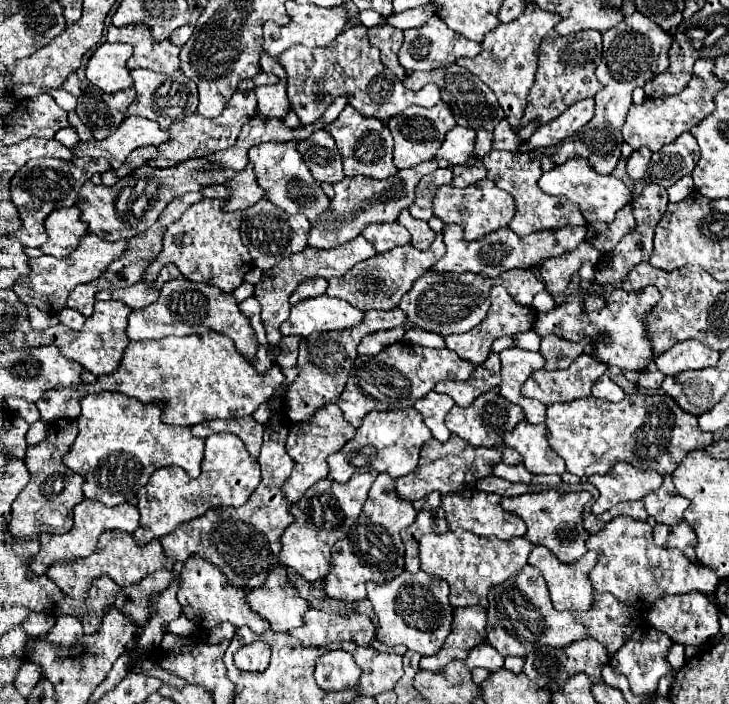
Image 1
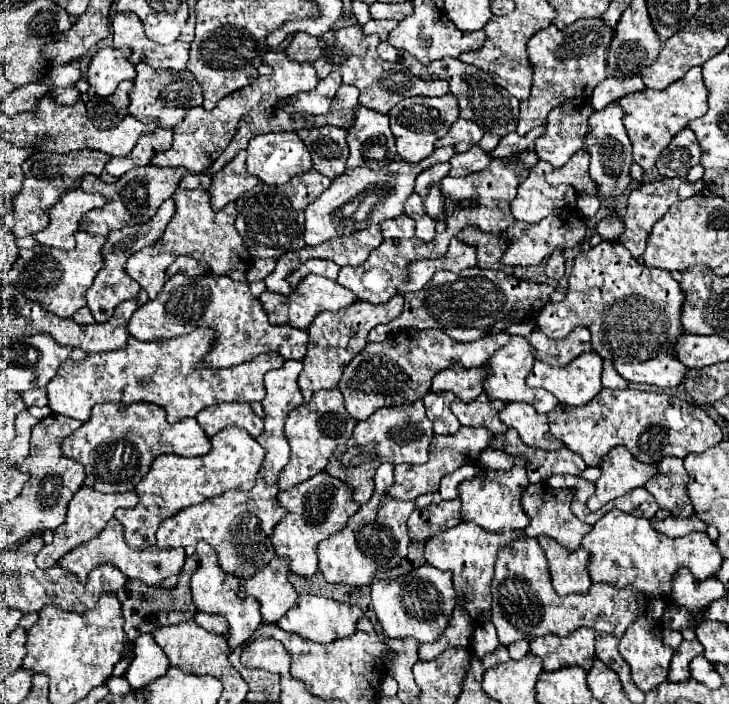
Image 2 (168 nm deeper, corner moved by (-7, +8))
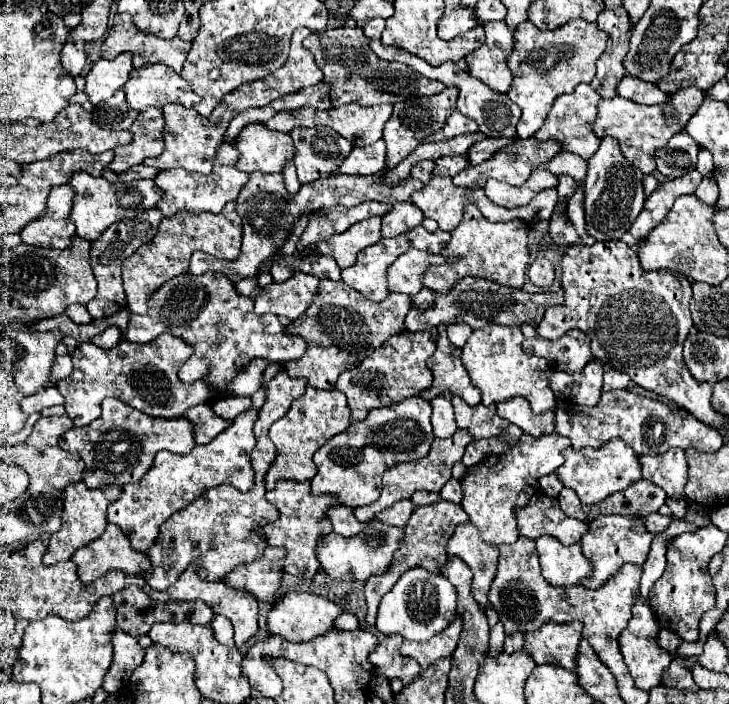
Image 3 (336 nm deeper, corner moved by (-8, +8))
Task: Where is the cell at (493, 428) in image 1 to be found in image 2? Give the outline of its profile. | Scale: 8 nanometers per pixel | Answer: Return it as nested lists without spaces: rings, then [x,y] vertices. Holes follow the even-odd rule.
[[[481,393],[475,401],[463,403],[455,399],[451,403],[451,411],[459,419],[461,425],[467,427],[485,427],[491,433],[505,433],[507,425],[499,419],[499,411],[505,407],[503,401],[491,401],[485,393]]]

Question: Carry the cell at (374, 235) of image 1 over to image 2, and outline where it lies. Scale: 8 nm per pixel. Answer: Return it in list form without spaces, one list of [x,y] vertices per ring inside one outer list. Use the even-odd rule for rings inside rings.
[[[399,215],[381,223],[385,239],[411,239],[415,235],[415,221],[409,215]]]

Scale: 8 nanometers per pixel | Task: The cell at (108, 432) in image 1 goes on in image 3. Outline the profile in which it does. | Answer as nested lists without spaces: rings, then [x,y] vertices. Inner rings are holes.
[[[118,399],[102,401],[102,415],[86,427],[74,427],[60,437],[60,447],[78,453],[86,463],[84,483],[92,489],[104,485],[128,485],[142,479],[142,475],[152,467],[154,455],[160,449],[186,455],[196,447],[196,437],[192,433],[192,423],[186,417],[178,419],[160,419],[148,417]]]

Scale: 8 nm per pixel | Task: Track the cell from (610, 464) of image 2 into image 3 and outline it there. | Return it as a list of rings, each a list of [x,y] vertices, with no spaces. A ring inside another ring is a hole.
[[[612,439],[602,449],[596,449],[596,451],[594,449],[574,451],[572,447],[568,447],[568,449],[564,449],[564,465],[560,469],[556,469],[564,487],[574,489],[576,495],[580,497],[580,501],[586,505],[600,503],[606,497],[610,497],[612,493],[628,489],[628,485],[642,479],[640,471],[642,469],[638,463],[638,455],[620,439]]]

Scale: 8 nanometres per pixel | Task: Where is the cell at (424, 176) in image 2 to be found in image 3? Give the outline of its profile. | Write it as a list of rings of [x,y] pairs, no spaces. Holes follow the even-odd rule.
[[[422,161],[422,163],[418,163],[414,169],[412,169],[412,177],[414,179],[418,179],[418,181],[422,181],[424,185],[434,177],[434,173],[432,173],[432,169],[434,169],[434,161]]]

